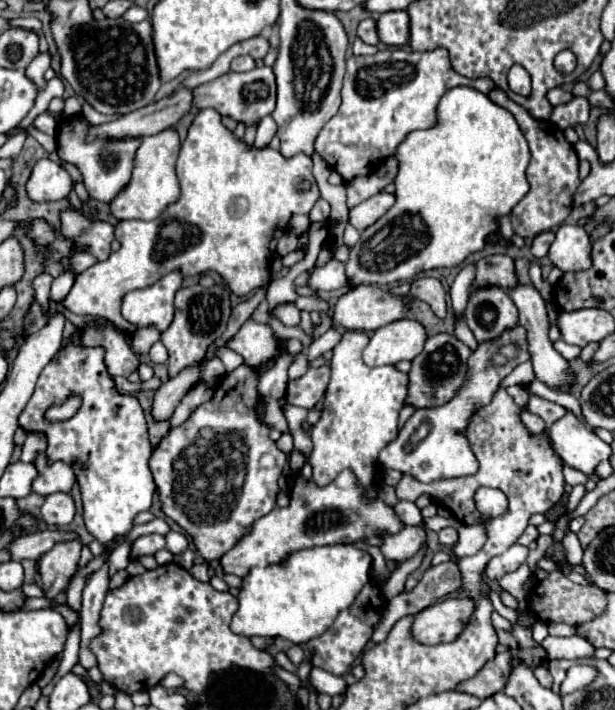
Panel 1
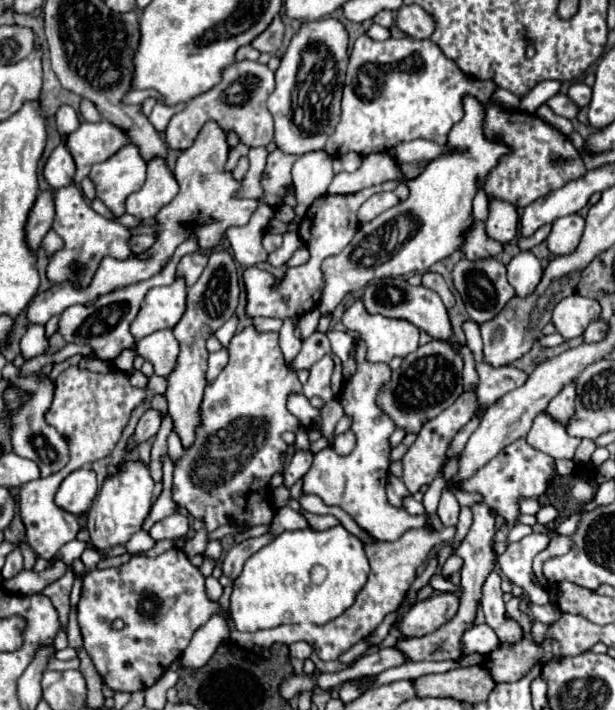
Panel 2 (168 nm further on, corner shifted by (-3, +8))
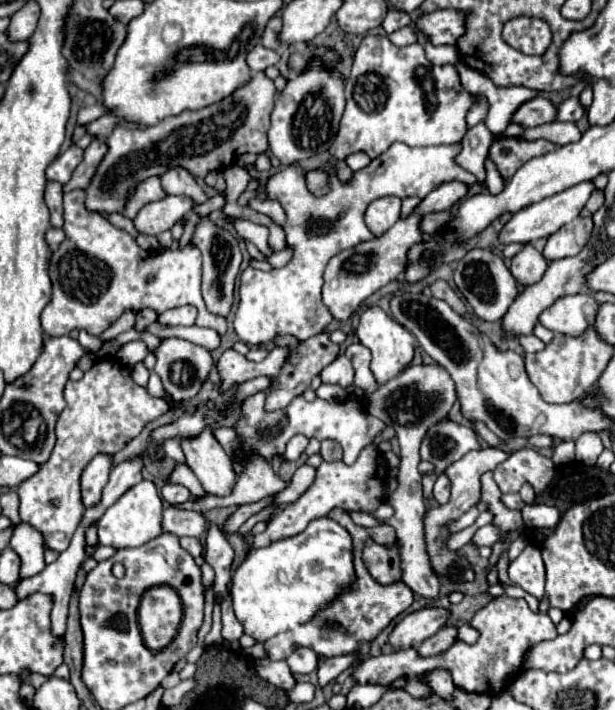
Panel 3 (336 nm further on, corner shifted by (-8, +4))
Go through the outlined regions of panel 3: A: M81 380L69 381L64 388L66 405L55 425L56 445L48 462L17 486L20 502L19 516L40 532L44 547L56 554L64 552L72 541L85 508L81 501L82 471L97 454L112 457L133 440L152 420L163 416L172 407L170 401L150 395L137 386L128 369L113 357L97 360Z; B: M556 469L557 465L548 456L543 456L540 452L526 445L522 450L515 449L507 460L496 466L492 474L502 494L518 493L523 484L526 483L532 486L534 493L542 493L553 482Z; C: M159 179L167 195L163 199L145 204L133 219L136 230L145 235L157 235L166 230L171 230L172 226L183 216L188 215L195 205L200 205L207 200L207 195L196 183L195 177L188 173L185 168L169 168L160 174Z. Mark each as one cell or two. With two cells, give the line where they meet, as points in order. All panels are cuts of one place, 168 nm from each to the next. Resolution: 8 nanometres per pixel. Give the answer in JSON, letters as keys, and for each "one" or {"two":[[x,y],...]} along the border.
{"A":"one","B":"one","C":{"two":[[167,195],[187,195],[195,204]]}}

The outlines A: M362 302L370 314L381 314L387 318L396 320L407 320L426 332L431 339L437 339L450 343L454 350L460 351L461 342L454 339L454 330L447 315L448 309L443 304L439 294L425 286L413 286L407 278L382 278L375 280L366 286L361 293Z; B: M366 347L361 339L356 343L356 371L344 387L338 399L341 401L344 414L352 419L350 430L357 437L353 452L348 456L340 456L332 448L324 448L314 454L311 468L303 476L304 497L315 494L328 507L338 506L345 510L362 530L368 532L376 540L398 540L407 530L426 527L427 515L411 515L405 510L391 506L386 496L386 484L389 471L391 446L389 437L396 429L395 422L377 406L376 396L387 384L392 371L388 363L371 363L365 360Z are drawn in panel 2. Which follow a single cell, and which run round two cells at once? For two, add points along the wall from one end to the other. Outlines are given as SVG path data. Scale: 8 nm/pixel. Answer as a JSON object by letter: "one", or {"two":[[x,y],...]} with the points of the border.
{"A":"one","B":"one"}

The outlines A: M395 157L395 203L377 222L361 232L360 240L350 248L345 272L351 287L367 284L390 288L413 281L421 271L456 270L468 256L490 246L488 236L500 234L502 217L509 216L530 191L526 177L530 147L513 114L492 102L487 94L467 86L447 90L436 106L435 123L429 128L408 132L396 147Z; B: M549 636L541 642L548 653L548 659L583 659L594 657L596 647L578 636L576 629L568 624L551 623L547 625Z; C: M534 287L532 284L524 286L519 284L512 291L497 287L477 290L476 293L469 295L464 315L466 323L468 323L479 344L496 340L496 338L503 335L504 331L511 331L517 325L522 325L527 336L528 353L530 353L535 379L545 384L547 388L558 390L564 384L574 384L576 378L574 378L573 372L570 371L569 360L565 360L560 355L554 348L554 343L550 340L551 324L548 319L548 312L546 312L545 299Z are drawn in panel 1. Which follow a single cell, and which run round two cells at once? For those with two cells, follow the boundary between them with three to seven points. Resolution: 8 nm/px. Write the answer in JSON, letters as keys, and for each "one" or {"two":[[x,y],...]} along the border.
{"A":"one","B":{"two":[[576,633],[568,636],[549,636]]},"C":{"two":[[509,291],[511,300],[518,311],[519,324]]}}

